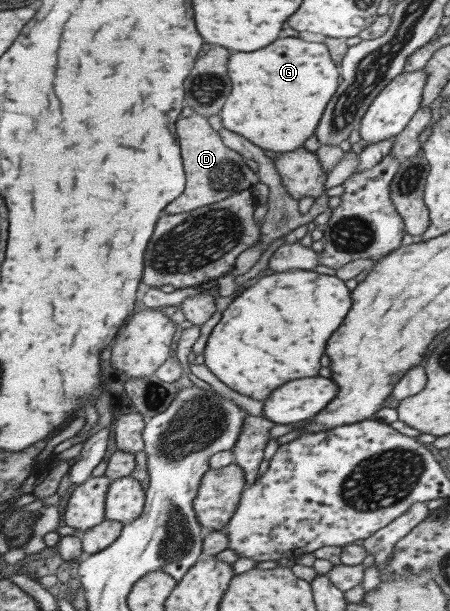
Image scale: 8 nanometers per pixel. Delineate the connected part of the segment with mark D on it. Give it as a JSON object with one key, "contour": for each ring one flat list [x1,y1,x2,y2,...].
{"contour":[[192,113,191,117,179,119,175,123,175,133,181,149,184,190,179,197,173,199,173,203,165,207,165,213,169,215,185,213,203,207,203,204,218,202,238,191,251,189,258,182,255,172,245,164,246,159,243,159,237,150,225,147,220,135,209,126,206,117]]}

